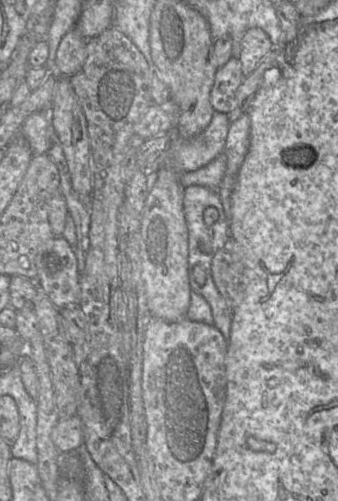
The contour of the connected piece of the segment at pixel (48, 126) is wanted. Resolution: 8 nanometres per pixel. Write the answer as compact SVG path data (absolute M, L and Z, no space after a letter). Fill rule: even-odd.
M52 109L31 114L20 127L19 135L26 139L33 155L47 153L57 143Z

